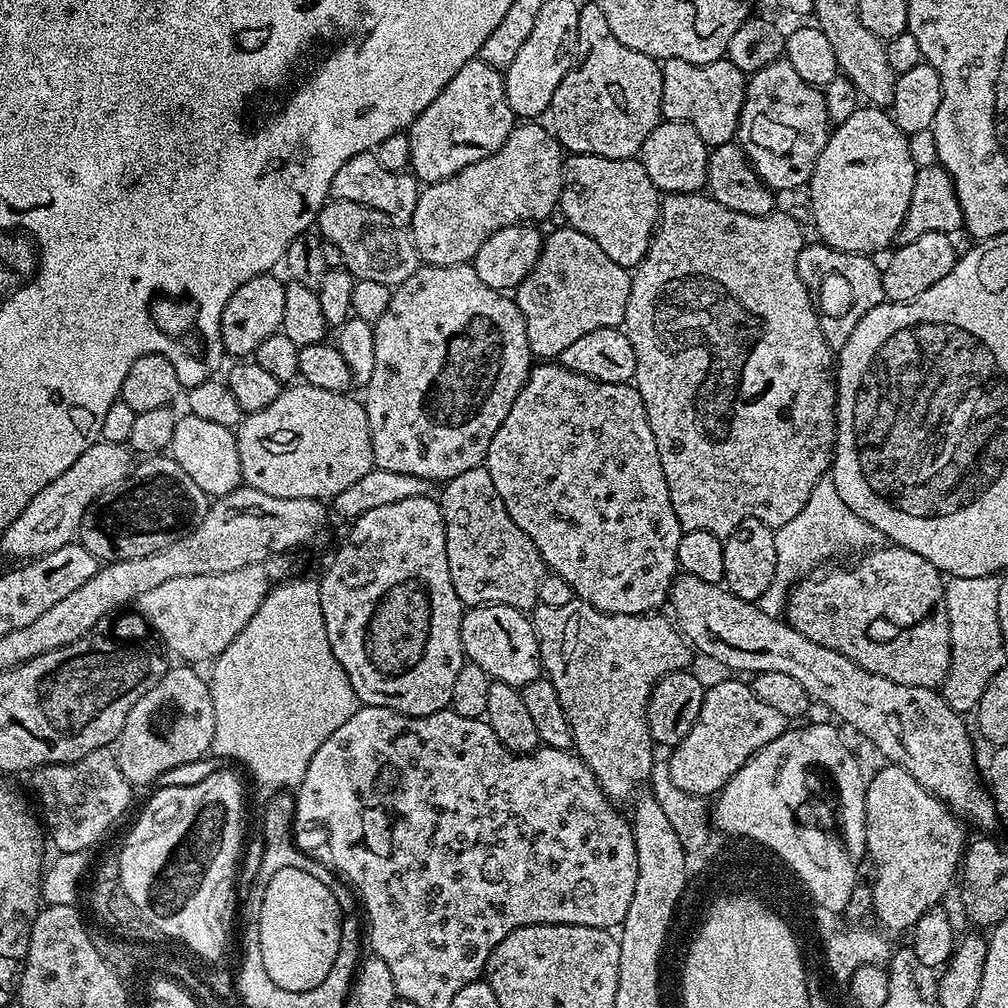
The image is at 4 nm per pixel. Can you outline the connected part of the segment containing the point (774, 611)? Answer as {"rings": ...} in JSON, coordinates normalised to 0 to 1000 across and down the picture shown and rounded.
{"rings":[[[824,470],[812,474],[812,482],[808,482],[804,494],[800,494],[800,502],[796,502],[796,506],[792,506],[792,511],[784,514],[780,522],[769,525],[769,529],[768,547],[772,550],[772,558],[768,565],[768,577],[760,581],[760,589],[754,591],[752,600],[757,608],[773,613],[779,610],[787,583],[793,576],[805,572],[813,560],[828,552],[841,552],[844,548],[860,549],[875,536],[873,528],[867,526],[863,518],[851,514],[851,510],[847,510],[847,506],[835,498]]]}

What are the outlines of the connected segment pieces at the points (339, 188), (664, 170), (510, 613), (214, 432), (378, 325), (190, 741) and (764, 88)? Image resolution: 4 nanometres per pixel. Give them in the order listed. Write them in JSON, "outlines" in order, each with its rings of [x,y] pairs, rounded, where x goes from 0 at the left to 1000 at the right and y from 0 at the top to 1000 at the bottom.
{"outlines":[[[[372,150],[351,153],[343,157],[343,161],[335,165],[335,170],[327,181],[328,197],[355,200],[371,208],[379,208],[379,212],[383,212],[392,222],[398,224],[408,223],[411,204],[415,204],[418,189],[418,184],[408,170],[388,171],[381,168],[373,160]]],[[[656,118],[649,129],[645,129],[645,137],[637,141],[633,158],[641,173],[645,173],[645,181],[649,181],[656,191],[693,191],[702,182],[703,150],[702,144],[696,141],[688,125],[685,125],[680,119]]],[[[477,599],[463,604],[456,618],[461,652],[478,661],[489,676],[519,681],[537,674],[536,642],[528,616],[517,604],[501,599]]],[[[188,409],[182,410],[174,419],[168,447],[171,455],[181,462],[185,470],[188,470],[196,484],[207,493],[222,492],[239,481],[239,459],[236,458],[233,428],[229,425]]],[[[467,261],[444,265],[421,262],[414,266],[411,272],[407,272],[407,276],[403,276],[398,282],[389,286],[387,304],[383,304],[379,315],[373,317],[369,326],[371,327],[371,368],[367,371],[367,379],[360,386],[359,400],[367,419],[370,461],[379,466],[391,466],[395,470],[411,470],[411,474],[430,478],[443,478],[454,474],[454,470],[462,470],[462,466],[477,463],[484,455],[486,438],[490,431],[494,431],[494,423],[498,423],[502,411],[506,411],[506,403],[510,403],[510,395],[514,395],[518,383],[524,377],[525,369],[530,364],[526,339],[522,335],[522,319],[518,315],[518,308],[514,308],[511,297],[478,280],[471,263]]],[[[168,662],[162,673],[125,708],[119,732],[113,739],[115,755],[121,768],[133,780],[154,779],[156,772],[173,760],[201,754],[210,746],[212,736],[212,696],[207,676],[193,667],[193,662]]],[[[769,60],[764,65],[756,65],[756,69],[741,76],[732,142],[746,162],[746,168],[767,191],[786,190],[789,187],[797,188],[801,184],[803,177],[808,173],[812,153],[815,153],[822,134],[823,124],[816,90],[804,81],[796,81],[795,75],[788,69],[788,65],[784,65],[782,60]]]]}

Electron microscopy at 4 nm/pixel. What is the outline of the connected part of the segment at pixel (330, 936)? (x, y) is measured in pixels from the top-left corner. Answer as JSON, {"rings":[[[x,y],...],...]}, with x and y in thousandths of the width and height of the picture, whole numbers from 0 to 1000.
{"rings":[[[278,865],[278,869],[264,879],[258,910],[262,912],[262,925],[258,929],[258,940],[262,943],[260,956],[266,956],[266,964],[270,964],[282,980],[306,980],[306,976],[313,976],[313,972],[325,964],[325,956],[329,956],[333,944],[333,897],[329,897],[329,889],[325,889],[310,869],[302,869],[302,865]]]}

